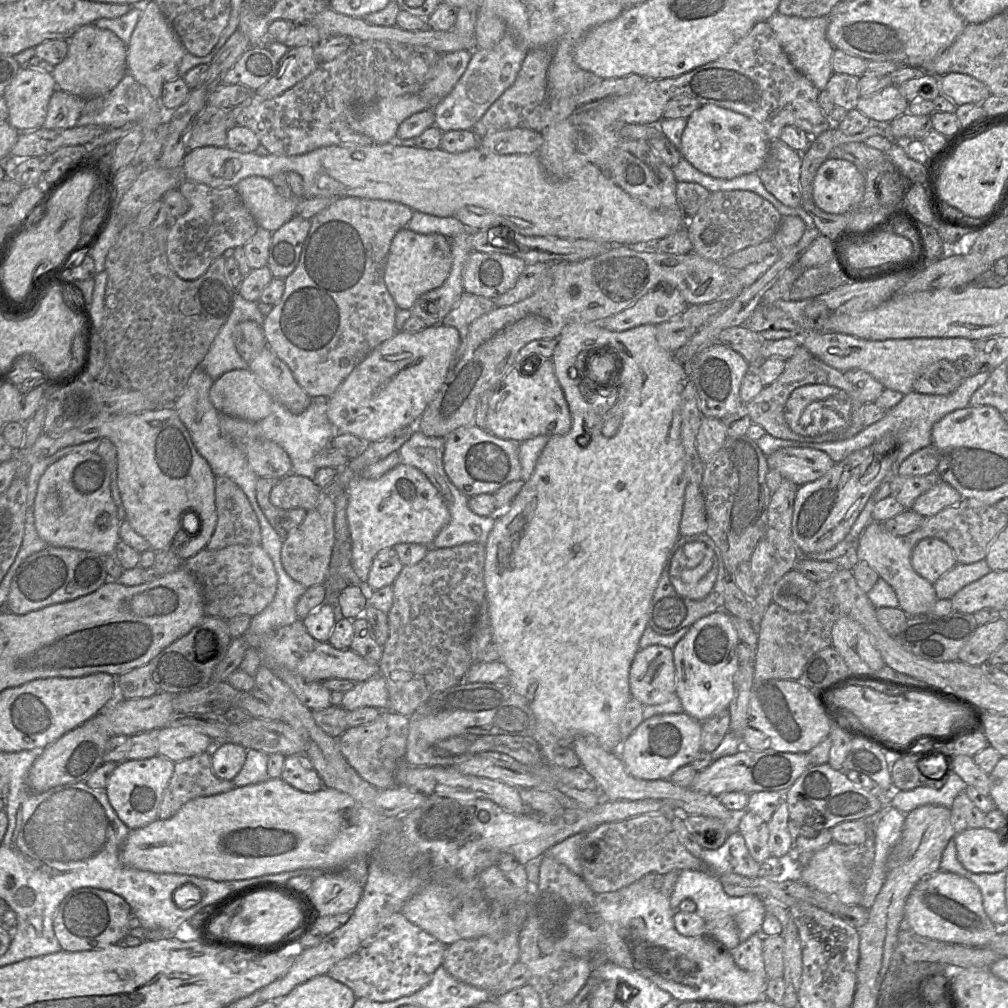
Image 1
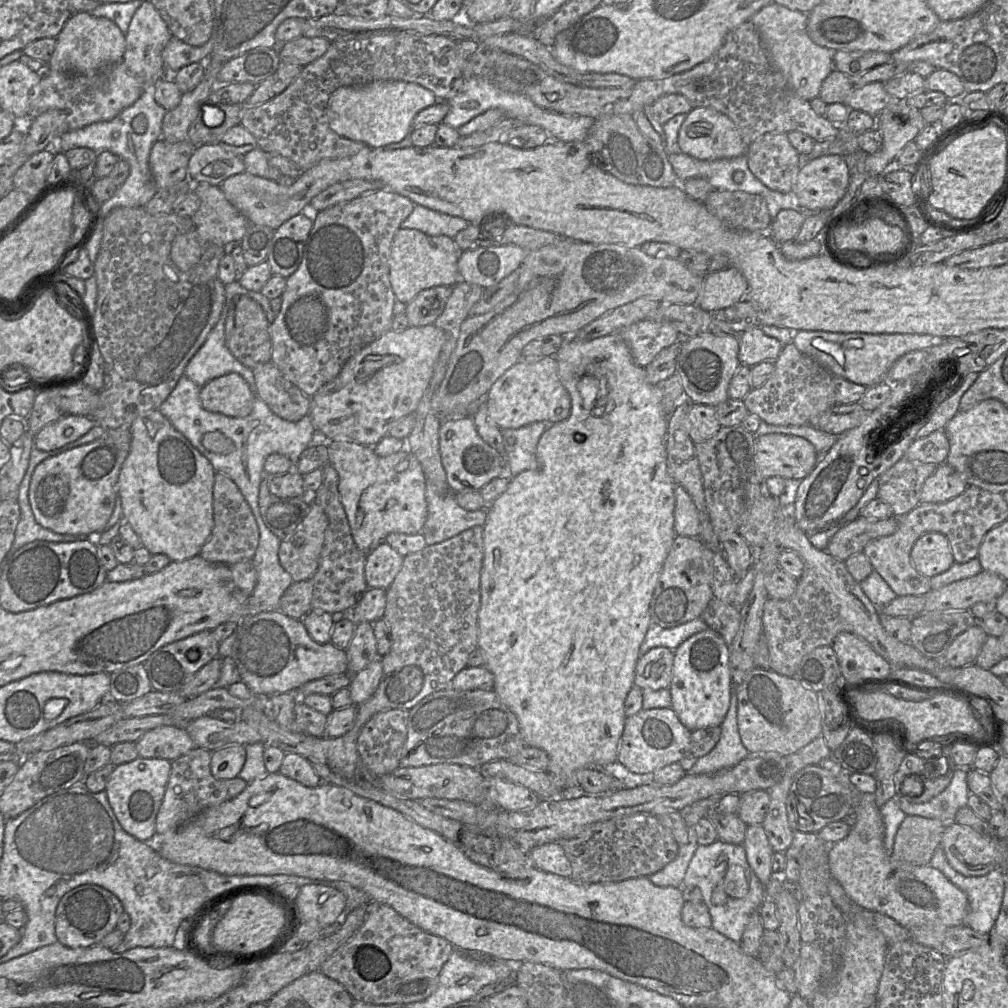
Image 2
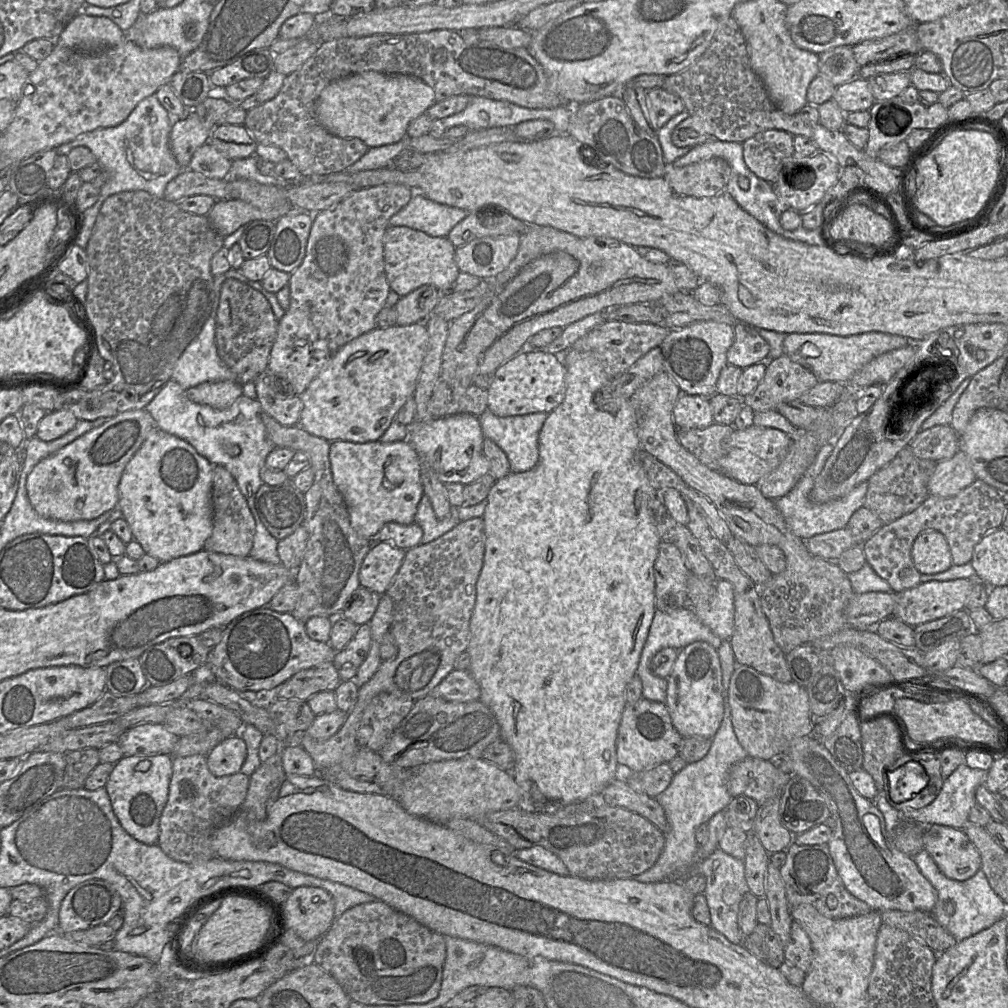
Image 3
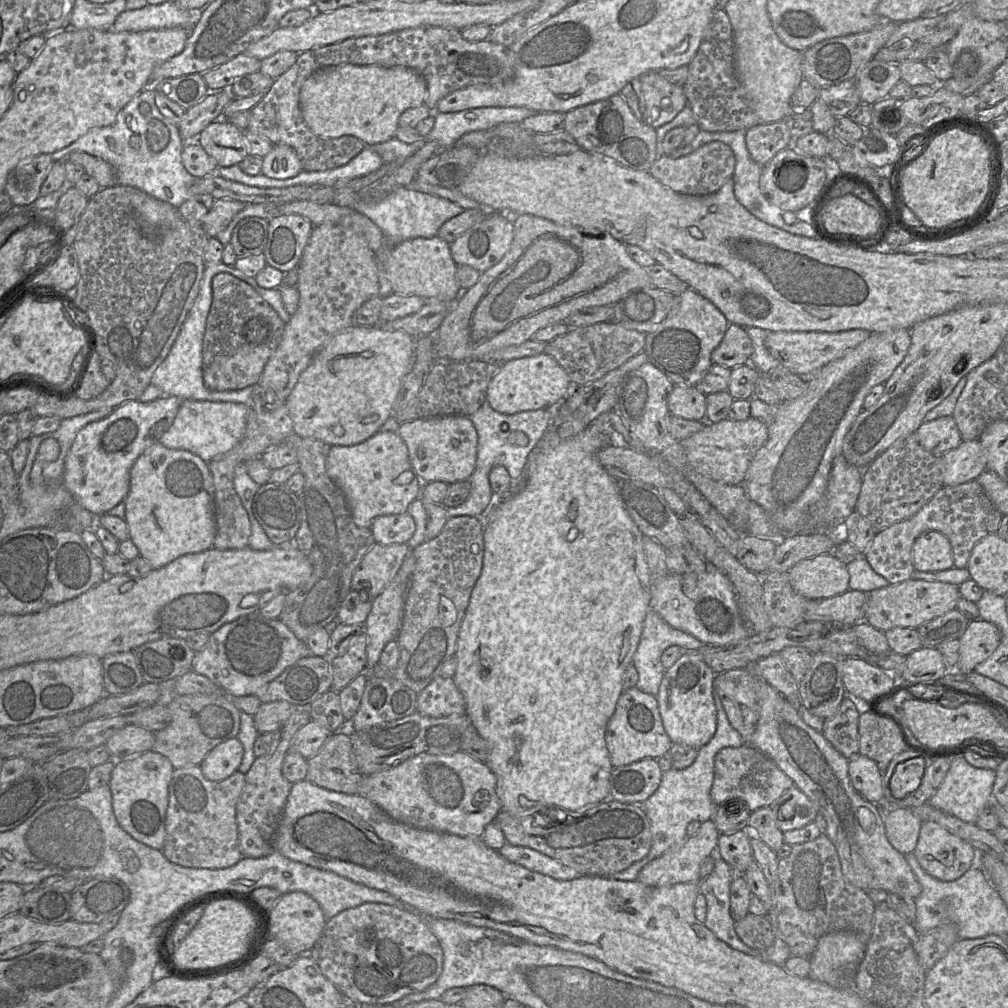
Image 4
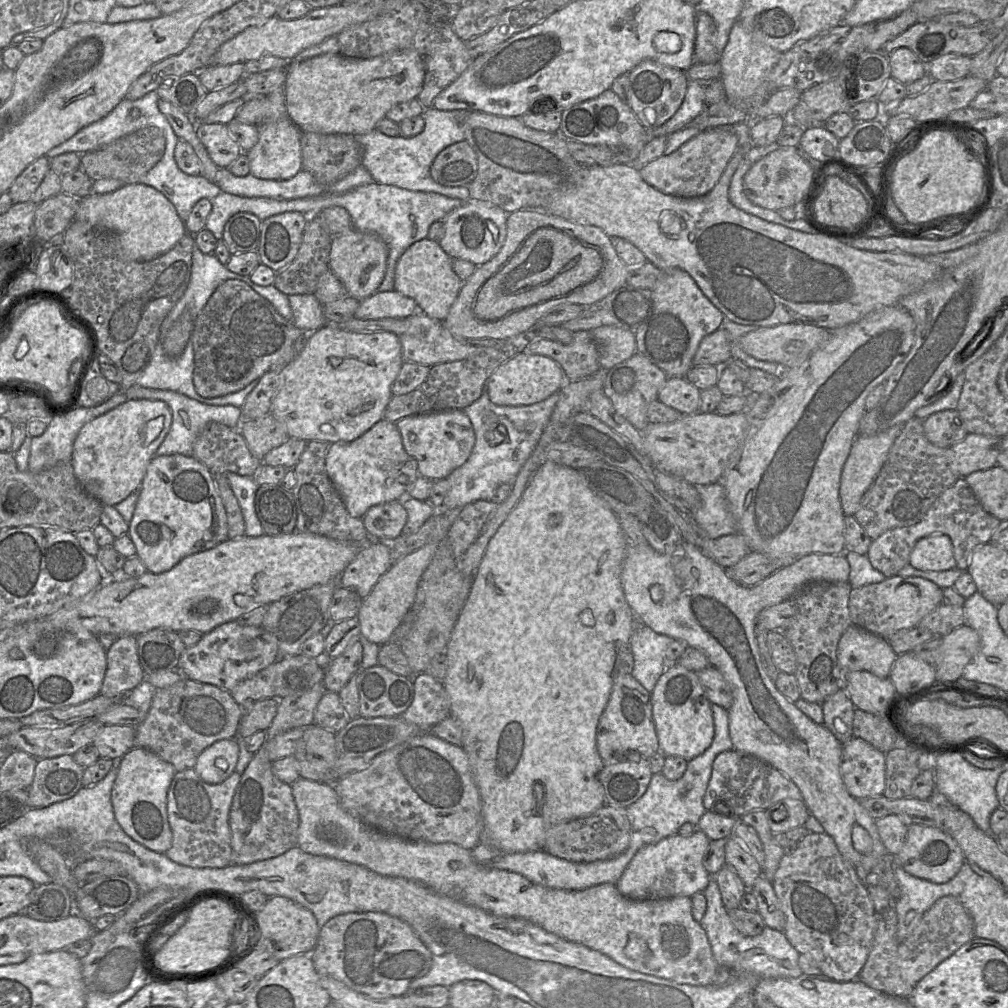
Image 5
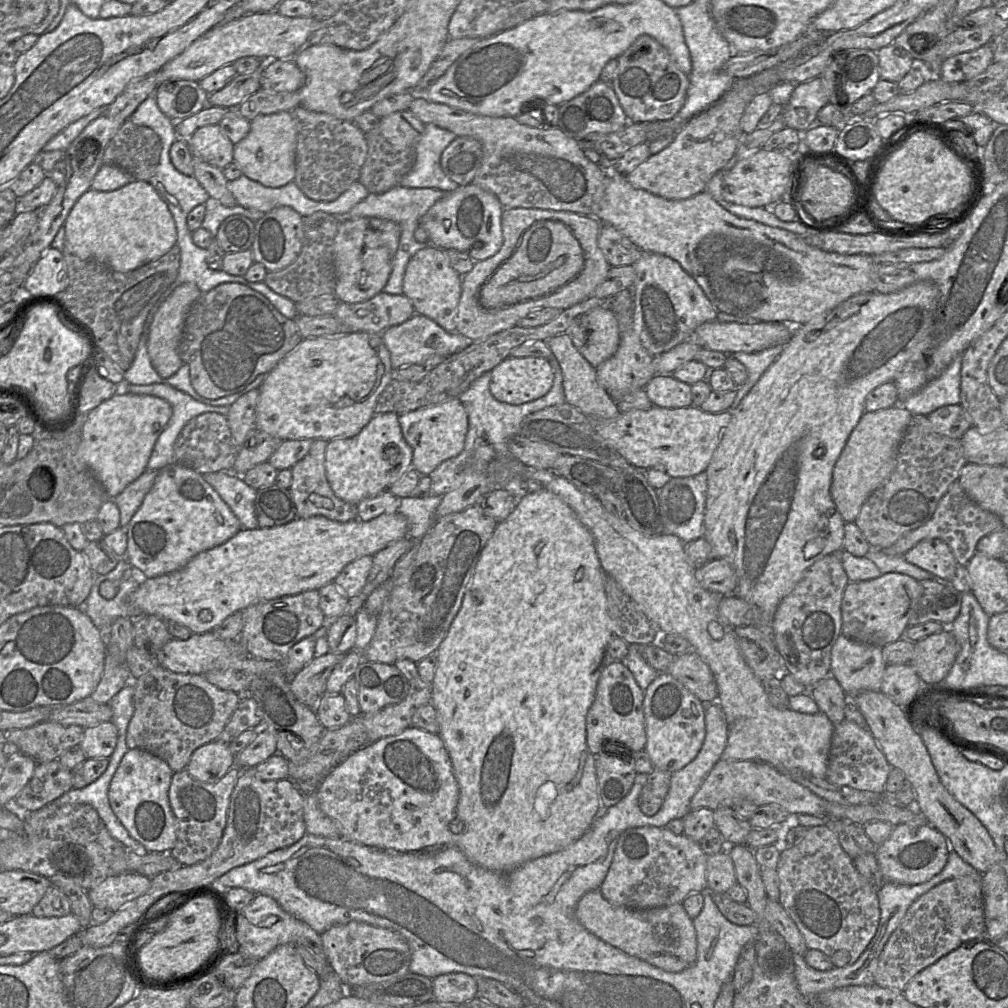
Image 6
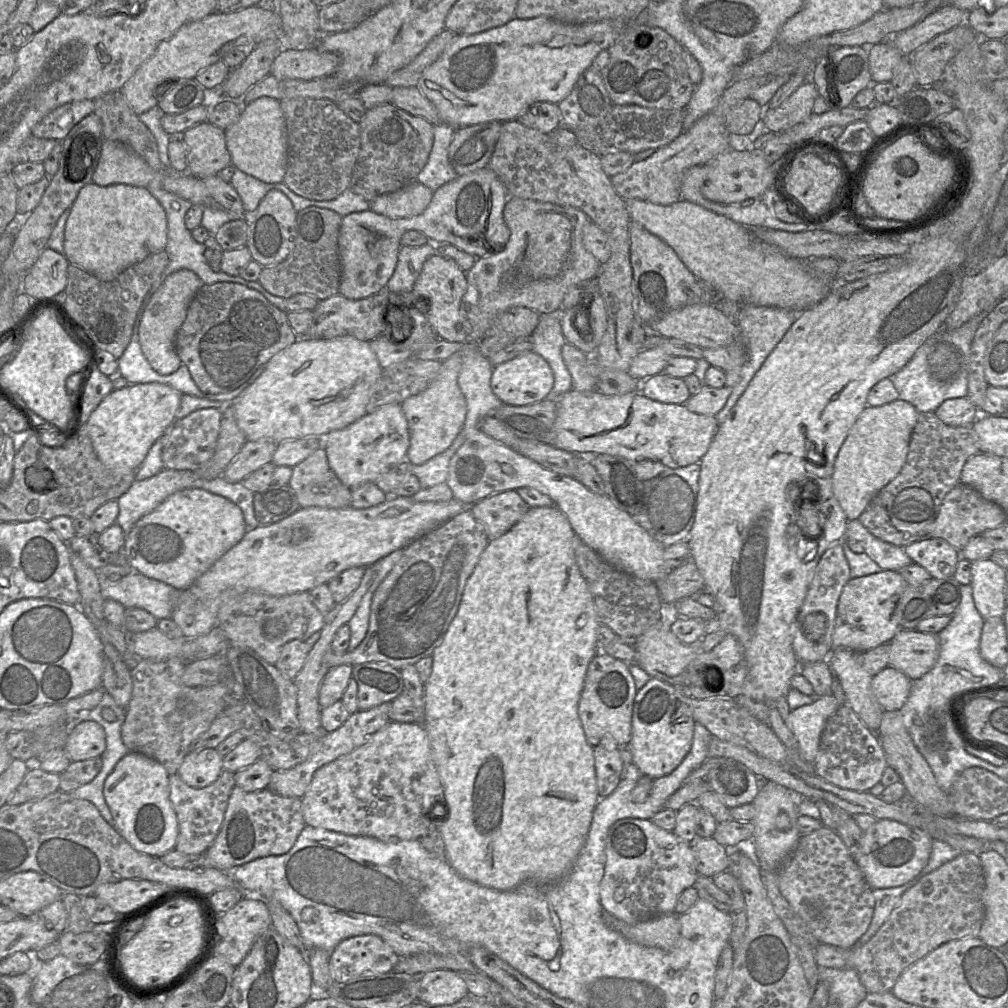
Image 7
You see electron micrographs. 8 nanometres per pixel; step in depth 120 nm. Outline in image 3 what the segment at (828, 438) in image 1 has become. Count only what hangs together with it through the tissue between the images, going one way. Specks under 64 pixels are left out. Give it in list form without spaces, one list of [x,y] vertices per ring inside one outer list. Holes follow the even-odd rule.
[[[786,354],[776,359],[762,362],[767,362],[766,372],[762,381],[751,394],[742,399],[743,405],[751,407],[755,412],[775,410],[781,402],[799,400],[803,394],[819,382],[812,371],[793,362]]]

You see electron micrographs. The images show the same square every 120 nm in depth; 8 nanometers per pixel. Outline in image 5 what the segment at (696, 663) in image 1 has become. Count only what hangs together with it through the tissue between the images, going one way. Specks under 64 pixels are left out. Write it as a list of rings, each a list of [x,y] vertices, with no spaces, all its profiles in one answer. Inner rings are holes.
[[[668,664],[651,692],[652,717],[664,756],[679,756],[686,761],[702,754],[714,738],[711,702],[696,672],[679,664]]]

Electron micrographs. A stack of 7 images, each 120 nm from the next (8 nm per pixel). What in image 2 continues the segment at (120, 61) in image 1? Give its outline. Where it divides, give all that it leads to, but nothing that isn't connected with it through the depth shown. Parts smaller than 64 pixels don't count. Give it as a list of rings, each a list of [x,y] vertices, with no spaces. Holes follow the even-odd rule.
[[[81,12],[70,18],[56,37],[56,48],[48,65],[50,70],[92,76],[122,61],[125,51],[125,35],[114,22]]]

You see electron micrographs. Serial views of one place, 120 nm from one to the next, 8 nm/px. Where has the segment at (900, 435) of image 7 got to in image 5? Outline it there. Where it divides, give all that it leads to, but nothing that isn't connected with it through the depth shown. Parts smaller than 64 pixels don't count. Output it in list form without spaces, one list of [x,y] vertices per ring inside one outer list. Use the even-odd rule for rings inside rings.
[[[903,425],[893,426],[874,436],[858,435],[844,464],[840,480],[840,501],[845,515],[853,515],[859,509],[861,499],[883,466],[888,452]]]

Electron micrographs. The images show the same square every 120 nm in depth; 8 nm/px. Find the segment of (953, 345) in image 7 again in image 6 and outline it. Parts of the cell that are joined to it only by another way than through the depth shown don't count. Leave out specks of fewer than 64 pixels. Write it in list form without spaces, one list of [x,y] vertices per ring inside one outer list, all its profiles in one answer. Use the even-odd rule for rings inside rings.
[[[959,355],[940,376],[897,405],[906,408],[912,415],[928,415],[942,406],[960,404],[961,364],[962,355]]]

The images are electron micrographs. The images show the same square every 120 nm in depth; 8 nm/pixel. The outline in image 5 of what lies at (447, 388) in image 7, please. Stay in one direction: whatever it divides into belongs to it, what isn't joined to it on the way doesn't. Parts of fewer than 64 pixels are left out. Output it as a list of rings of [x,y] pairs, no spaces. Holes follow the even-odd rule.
[[[444,410],[411,415],[395,423],[405,451],[417,461],[419,475],[433,481],[446,478],[469,458],[475,444],[475,433],[463,410]]]

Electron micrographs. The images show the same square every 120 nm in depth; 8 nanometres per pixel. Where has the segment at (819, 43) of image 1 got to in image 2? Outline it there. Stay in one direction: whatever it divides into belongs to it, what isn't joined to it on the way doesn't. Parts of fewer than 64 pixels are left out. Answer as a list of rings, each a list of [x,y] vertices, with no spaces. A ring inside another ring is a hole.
[[[773,1],[757,11],[750,20],[759,31],[771,65],[783,74],[789,88],[808,101],[819,97],[823,81],[834,69],[833,53],[810,38],[808,13],[791,10]]]

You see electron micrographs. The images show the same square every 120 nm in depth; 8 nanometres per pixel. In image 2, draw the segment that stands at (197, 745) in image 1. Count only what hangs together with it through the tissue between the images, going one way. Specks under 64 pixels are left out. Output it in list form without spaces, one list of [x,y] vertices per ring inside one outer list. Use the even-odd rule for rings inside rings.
[[[163,725],[147,731],[136,747],[139,757],[173,761],[191,751],[195,743],[184,727]]]

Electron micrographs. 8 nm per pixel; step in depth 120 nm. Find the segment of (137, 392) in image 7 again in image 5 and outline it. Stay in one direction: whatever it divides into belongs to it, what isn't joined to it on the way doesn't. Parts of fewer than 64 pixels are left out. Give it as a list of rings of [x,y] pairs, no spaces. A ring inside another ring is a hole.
[[[127,400],[85,424],[73,445],[71,464],[82,488],[102,505],[115,506],[139,491],[147,467],[170,430],[172,413],[161,400]]]

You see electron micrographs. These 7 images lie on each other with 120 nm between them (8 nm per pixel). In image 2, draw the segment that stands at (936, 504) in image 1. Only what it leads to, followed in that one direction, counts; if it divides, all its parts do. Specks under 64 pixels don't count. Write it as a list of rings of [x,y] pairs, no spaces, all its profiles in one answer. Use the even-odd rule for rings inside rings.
[[[947,463],[938,465],[924,483],[920,503],[945,503],[959,497],[968,488],[962,475]]]

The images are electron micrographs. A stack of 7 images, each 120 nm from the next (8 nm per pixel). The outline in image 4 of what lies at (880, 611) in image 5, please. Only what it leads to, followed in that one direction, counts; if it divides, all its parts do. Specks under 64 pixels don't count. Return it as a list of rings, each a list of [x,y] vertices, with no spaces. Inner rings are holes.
[[[908,579],[866,592],[865,621],[880,631],[894,627],[915,628],[956,609],[961,595],[957,585],[942,581]]]

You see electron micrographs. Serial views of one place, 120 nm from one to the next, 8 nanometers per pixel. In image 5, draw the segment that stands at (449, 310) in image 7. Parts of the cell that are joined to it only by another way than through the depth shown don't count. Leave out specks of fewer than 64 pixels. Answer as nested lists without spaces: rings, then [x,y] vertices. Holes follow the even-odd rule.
[[[424,238],[412,244],[398,260],[395,290],[414,299],[418,311],[443,322],[456,301],[463,283],[453,270],[452,260],[437,241]]]

